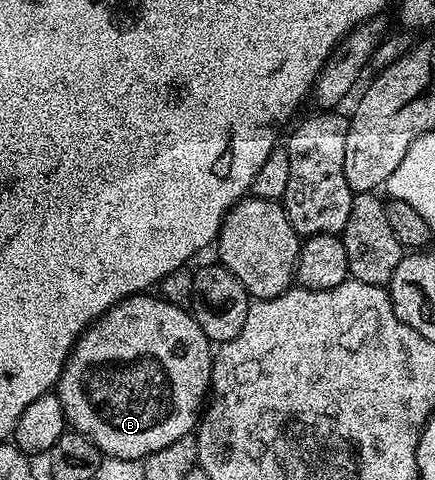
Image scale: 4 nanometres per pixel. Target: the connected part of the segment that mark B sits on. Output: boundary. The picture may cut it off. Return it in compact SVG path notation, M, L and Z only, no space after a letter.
M144 292L134 294L131 298L126 298L118 302L113 308L109 308L98 318L92 326L88 326L86 332L75 342L75 347L71 349L71 355L67 357L65 368L59 377L57 393L63 411L67 417L68 423L78 434L83 434L97 448L109 458L129 458L146 459L147 455L173 444L173 440L181 440L186 434L192 433L196 429L197 423L201 417L201 411L209 397L211 389L211 364L213 361L213 343L211 339L201 332L194 314L188 312L184 307L168 302L162 296L156 296L154 293Z

